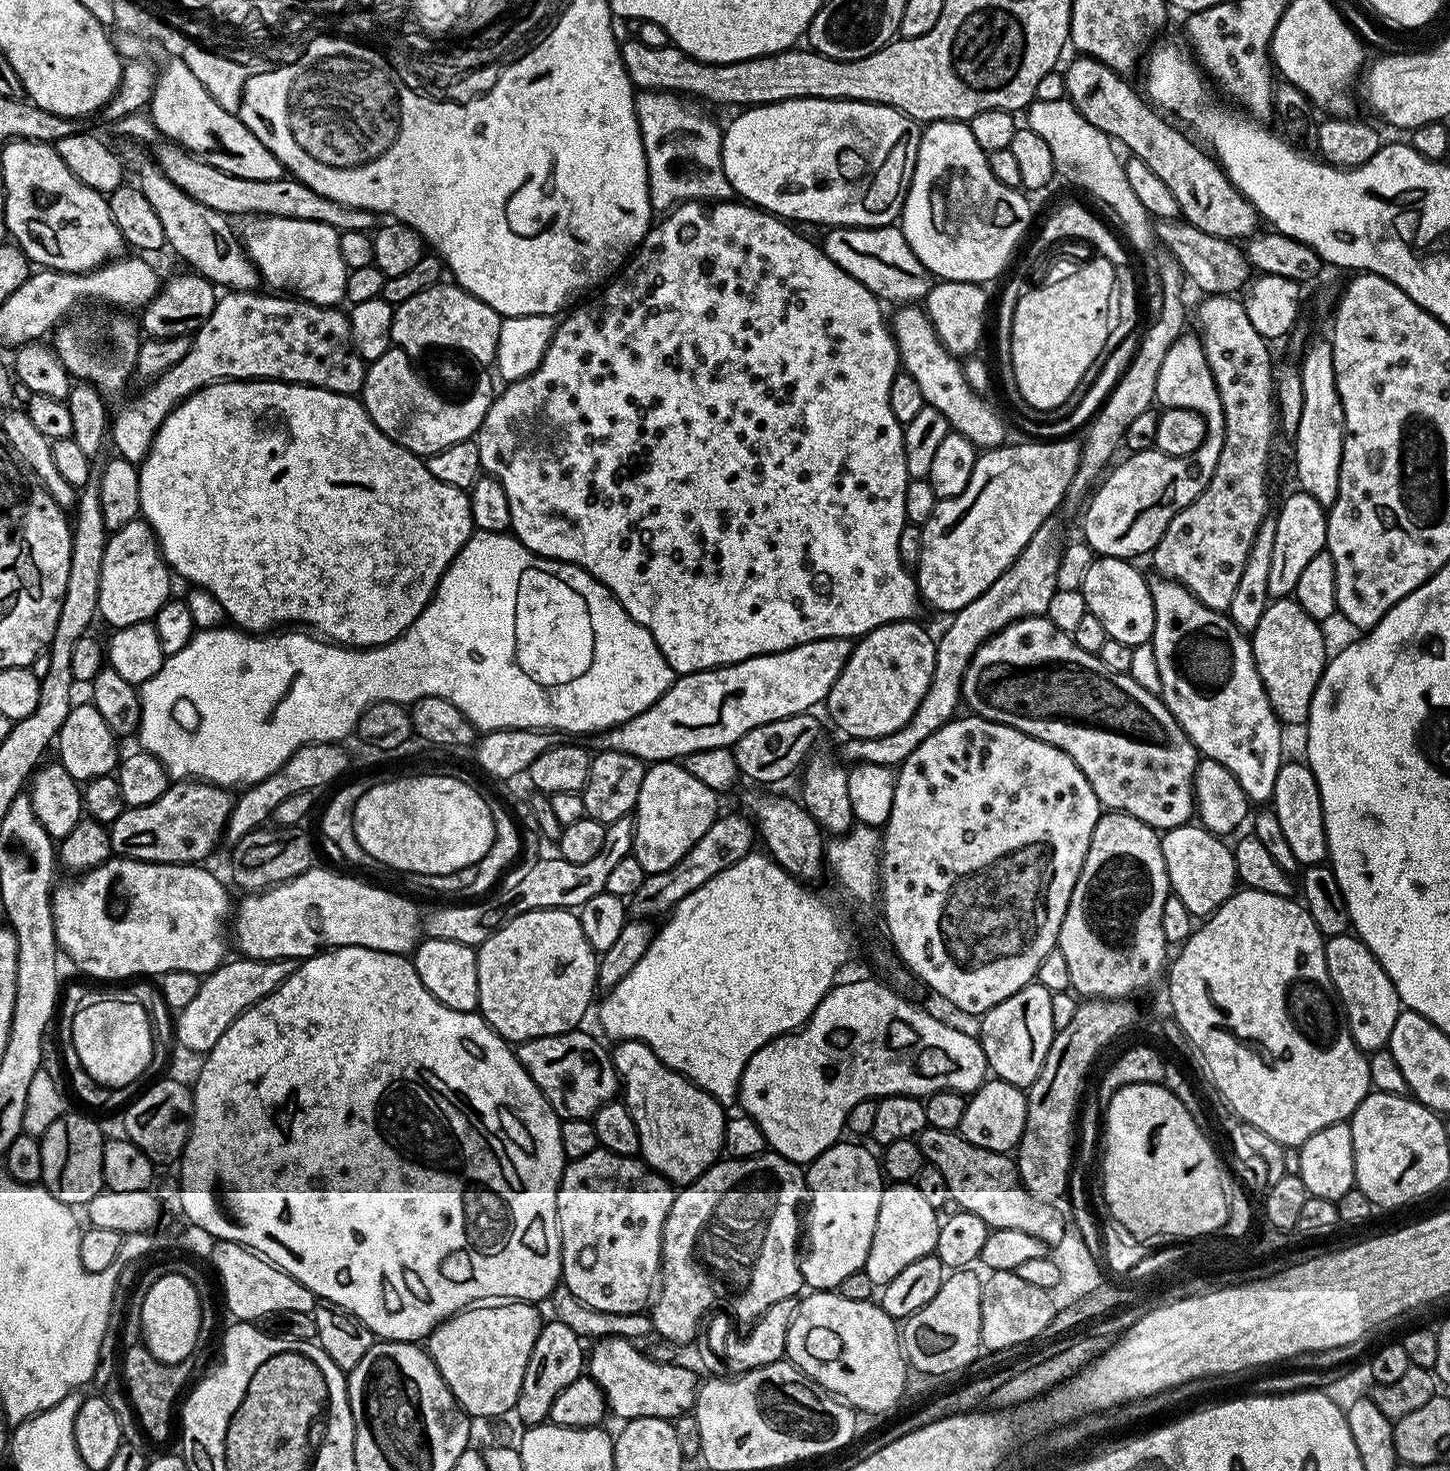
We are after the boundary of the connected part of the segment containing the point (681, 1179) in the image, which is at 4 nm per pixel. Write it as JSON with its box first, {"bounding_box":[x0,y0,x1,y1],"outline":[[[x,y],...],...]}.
{"bounding_box":[611,1040,726,1185],"outline":[[[621,1040],[611,1049],[612,1064],[622,1085],[622,1103],[630,1110],[638,1126],[640,1156],[653,1172],[660,1173],[673,1185],[692,1184],[710,1165],[715,1164],[724,1146],[726,1112],[709,1092],[703,1092],[688,1077],[666,1066],[641,1040]]]}

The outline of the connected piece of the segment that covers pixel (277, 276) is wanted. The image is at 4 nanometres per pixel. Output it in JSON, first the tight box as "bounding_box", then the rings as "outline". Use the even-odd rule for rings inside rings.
{"bounding_box":[246,218,349,306],"outline":[[[264,218],[259,221],[260,228],[256,228],[246,239],[246,251],[256,271],[260,273],[263,283],[269,284],[269,289],[279,290],[284,294],[308,301],[309,304],[321,306],[336,306],[344,300],[346,278],[349,268],[342,262],[342,250],[338,250],[340,232],[326,226],[322,222],[306,222],[298,218]]]}

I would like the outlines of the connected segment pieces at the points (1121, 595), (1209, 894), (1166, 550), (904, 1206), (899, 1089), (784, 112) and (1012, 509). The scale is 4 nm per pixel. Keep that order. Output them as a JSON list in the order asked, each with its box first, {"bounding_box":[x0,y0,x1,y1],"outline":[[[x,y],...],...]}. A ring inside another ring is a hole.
[{"bounding_box":[1082,556,1154,644],"outline":[[[1102,556],[1093,559],[1086,570],[1082,595],[1084,608],[1106,626],[1109,640],[1123,644],[1146,644],[1154,630],[1154,602],[1148,589],[1149,581],[1135,568],[1135,563],[1118,556]]]},{"bounding_box":[1161,822,1237,918],"outline":[[[1196,822],[1169,828],[1161,835],[1162,858],[1166,862],[1171,895],[1182,898],[1194,918],[1207,918],[1218,911],[1237,891],[1236,863],[1232,848],[1221,837],[1208,832]]]},{"bounding_box":[1150,295,1278,612],"outline":[[[1205,295],[1201,300],[1196,320],[1200,323],[1204,353],[1212,376],[1216,379],[1216,389],[1224,411],[1222,454],[1218,454],[1218,466],[1214,466],[1214,474],[1206,490],[1202,490],[1202,494],[1198,494],[1190,506],[1174,514],[1162,538],[1152,549],[1150,559],[1156,567],[1157,577],[1176,580],[1183,588],[1190,590],[1198,602],[1210,606],[1216,612],[1224,612],[1230,606],[1230,598],[1234,598],[1238,578],[1242,578],[1242,570],[1246,566],[1250,546],[1258,534],[1258,526],[1262,526],[1264,517],[1270,512],[1268,459],[1272,456],[1272,439],[1276,432],[1278,436],[1278,416],[1274,411],[1274,367],[1272,356],[1268,353],[1270,344],[1258,334],[1258,330],[1254,330],[1250,318],[1246,318],[1243,299],[1235,295]]]},{"bounding_box":[862,1183,941,1286],"outline":[[[889,1183],[882,1194],[882,1206],[878,1206],[878,1222],[874,1222],[874,1238],[862,1271],[870,1274],[870,1282],[878,1286],[894,1282],[910,1262],[918,1262],[918,1258],[935,1253],[941,1223],[937,1208],[925,1201],[915,1183]]]},{"bounding_box":[738,980,990,1166],"outline":[[[852,980],[849,984],[837,983],[832,991],[827,992],[822,998],[822,1002],[818,1002],[814,1014],[805,1022],[803,1028],[766,1042],[766,1046],[762,1046],[752,1055],[750,1062],[746,1062],[744,1073],[740,1079],[738,1104],[739,1107],[744,1107],[741,1108],[743,1115],[748,1116],[754,1122],[758,1122],[758,1126],[762,1130],[771,1151],[777,1152],[779,1156],[784,1156],[796,1164],[807,1166],[812,1161],[817,1160],[827,1148],[831,1148],[833,1144],[841,1139],[840,1131],[842,1133],[845,1131],[850,1110],[854,1110],[854,1106],[858,1106],[858,1102],[876,1100],[882,1096],[918,1096],[927,1098],[933,1096],[936,1092],[971,1094],[984,1083],[990,1069],[979,1039],[973,1033],[971,1036],[970,1033],[963,1032],[962,1029],[955,1028],[954,1025],[947,1024],[946,1021],[939,1020],[938,1017],[931,1016],[930,1013],[923,1012],[920,1008],[915,1008],[906,997],[899,996],[895,992],[895,990],[897,991],[895,987],[892,988],[887,988],[886,985],[879,984],[876,980]]]},{"bounding_box":[722,96,921,228],"outline":[[[808,96],[805,100],[780,100],[777,104],[757,104],[743,109],[741,116],[732,120],[729,128],[723,129],[722,166],[733,193],[741,201],[763,208],[773,216],[788,222],[805,220],[808,224],[824,224],[838,228],[887,228],[895,225],[904,206],[904,193],[908,191],[916,169],[916,155],[920,145],[921,125],[905,112],[899,112],[891,104],[868,104],[864,100],[823,100]]]},{"bounding_box":[914,438,1081,614],"outline":[[[1048,438],[1043,442],[1024,442],[1028,444],[1005,442],[998,448],[981,451],[974,462],[974,474],[970,474],[970,482],[966,482],[966,490],[962,490],[962,494],[958,494],[954,498],[937,500],[934,514],[920,528],[920,558],[914,565],[916,585],[919,586],[923,603],[927,607],[929,604],[930,607],[937,608],[940,612],[955,614],[958,610],[962,610],[962,606],[974,602],[974,598],[978,598],[978,594],[985,592],[1009,568],[1014,562],[1014,558],[1018,558],[1018,554],[1026,546],[1026,542],[1030,542],[1030,538],[1034,538],[1034,530],[1038,530],[1038,526],[1042,526],[1042,522],[1046,522],[1046,518],[1054,515],[1057,511],[1055,508],[1059,509],[1063,505],[1064,495],[1070,486],[1070,478],[1074,478],[1074,470],[1078,470],[1078,458],[1080,457],[1081,441],[1072,439]]]}]

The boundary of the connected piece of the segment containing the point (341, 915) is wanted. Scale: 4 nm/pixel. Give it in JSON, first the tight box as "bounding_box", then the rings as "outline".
{"bounding_box":[235,866,422,960],"outline":[[[313,866],[308,871],[267,890],[248,894],[240,905],[235,905],[236,944],[249,960],[296,960],[316,955],[321,950],[362,946],[370,950],[408,954],[415,949],[422,936],[422,912],[396,892],[371,888],[352,876]]]}

